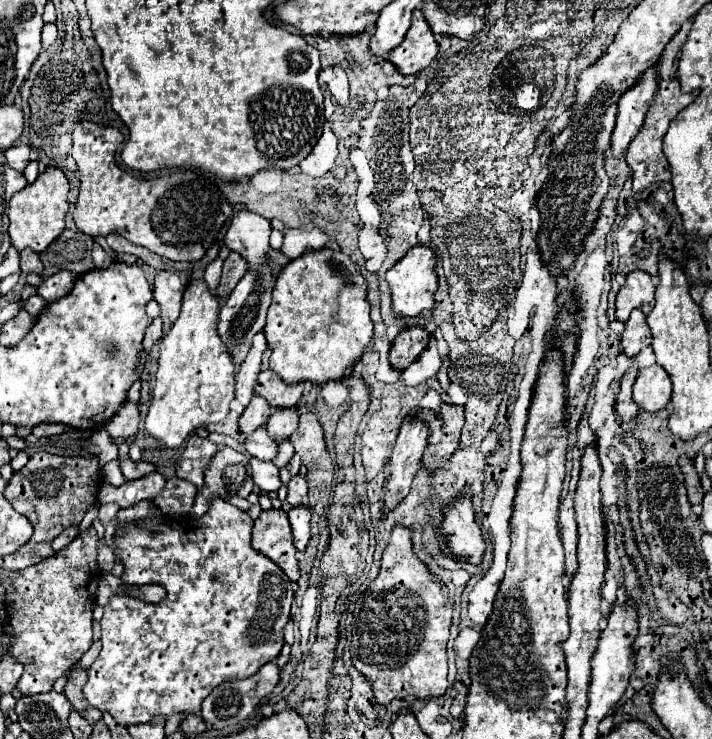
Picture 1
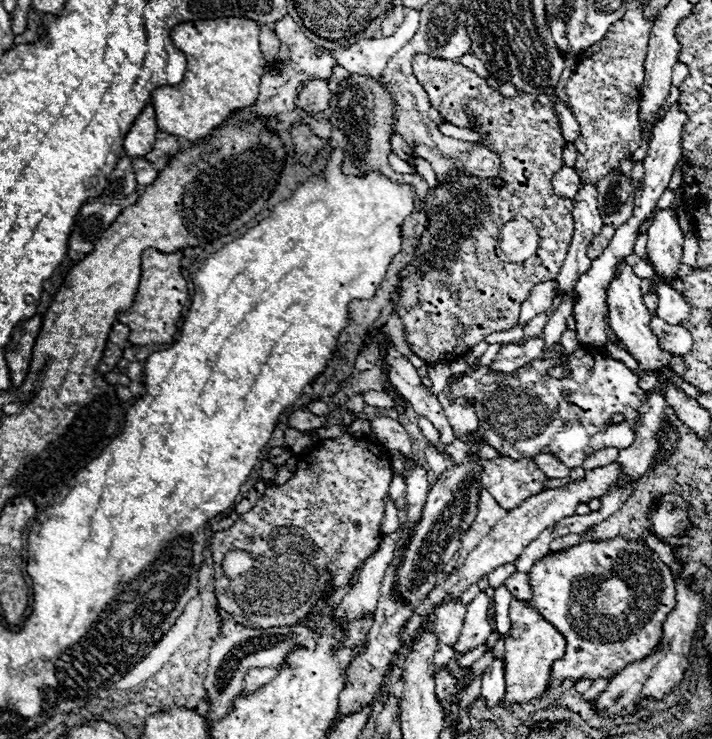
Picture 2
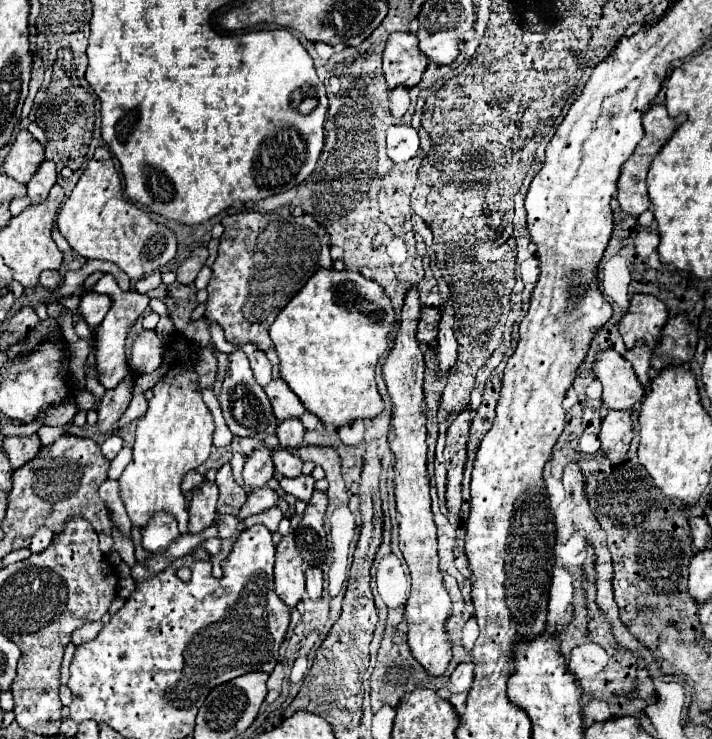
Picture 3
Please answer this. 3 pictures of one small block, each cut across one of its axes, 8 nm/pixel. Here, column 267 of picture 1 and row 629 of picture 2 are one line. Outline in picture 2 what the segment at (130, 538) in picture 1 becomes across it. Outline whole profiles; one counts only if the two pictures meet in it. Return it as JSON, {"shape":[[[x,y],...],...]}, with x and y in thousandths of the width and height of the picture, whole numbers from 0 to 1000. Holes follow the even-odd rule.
{"shape":[[[876,725],[854,731],[823,731],[809,739],[798,739],[787,747],[775,747],[761,758],[753,758],[742,774],[747,809],[742,820],[770,839],[795,863],[795,880],[787,893],[775,899],[775,923],[820,923],[834,917],[860,917],[888,896],[904,893],[927,877],[930,844],[949,823],[947,812],[947,779],[941,769],[916,747],[904,733],[882,731]]]}

